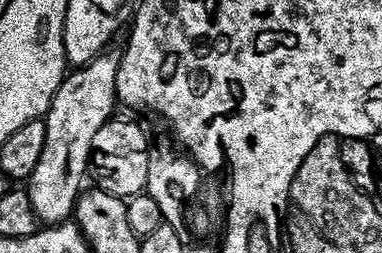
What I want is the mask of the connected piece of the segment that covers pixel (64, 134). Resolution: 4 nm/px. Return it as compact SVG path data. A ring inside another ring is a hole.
M112 51L99 52L90 62L73 67L58 86L48 107L48 115L43 117L46 142L38 166L34 166L34 174L26 182L30 206L34 206L34 214L41 225L63 224L73 215L97 136L113 115L112 104L117 103L116 71L120 65L120 52Z

